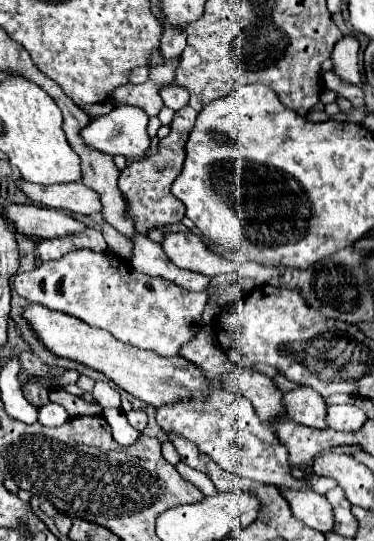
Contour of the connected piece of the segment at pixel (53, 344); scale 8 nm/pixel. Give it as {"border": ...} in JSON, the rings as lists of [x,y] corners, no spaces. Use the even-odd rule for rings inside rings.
{"border":[[[28,305],[22,311],[22,317],[38,337],[38,341],[56,357],[70,359],[76,363],[82,363],[94,371],[104,373],[110,381],[114,381],[120,389],[126,393],[146,401],[152,407],[160,407],[162,403],[172,403],[176,399],[202,399],[206,395],[206,389],[212,385],[210,379],[202,375],[202,371],[186,361],[184,357],[174,359],[162,359],[160,355],[154,355],[154,351],[142,351],[136,347],[130,347],[118,339],[114,339],[104,329],[94,329],[82,323],[80,319],[74,319],[70,315],[64,315],[60,311],[50,311],[42,305]]]}

